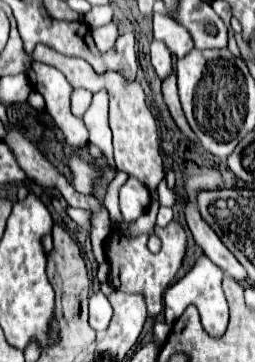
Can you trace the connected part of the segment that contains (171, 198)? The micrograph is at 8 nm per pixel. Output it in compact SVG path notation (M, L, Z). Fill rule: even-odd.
M162 180L162 184L158 184L156 194L158 194L158 204L160 204L160 206L162 206L162 204L176 204L176 202L180 200L174 190L168 190L166 180Z

